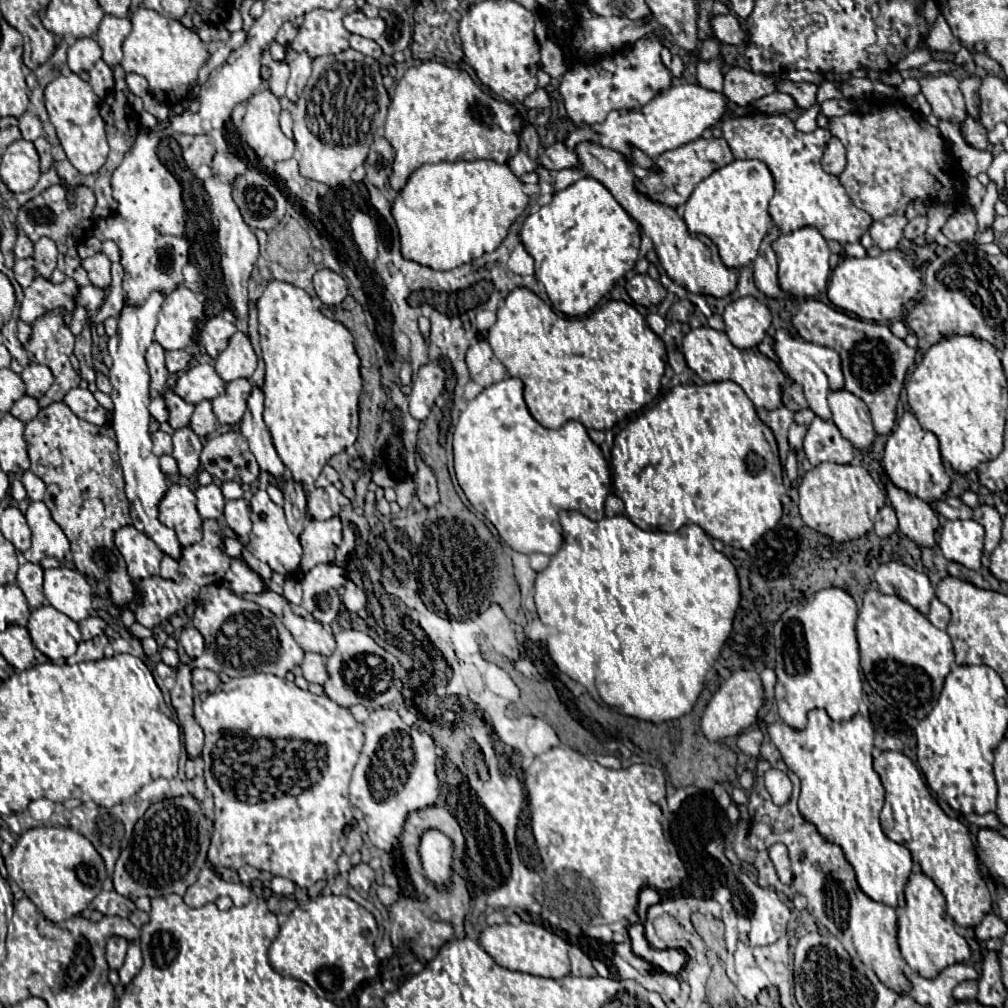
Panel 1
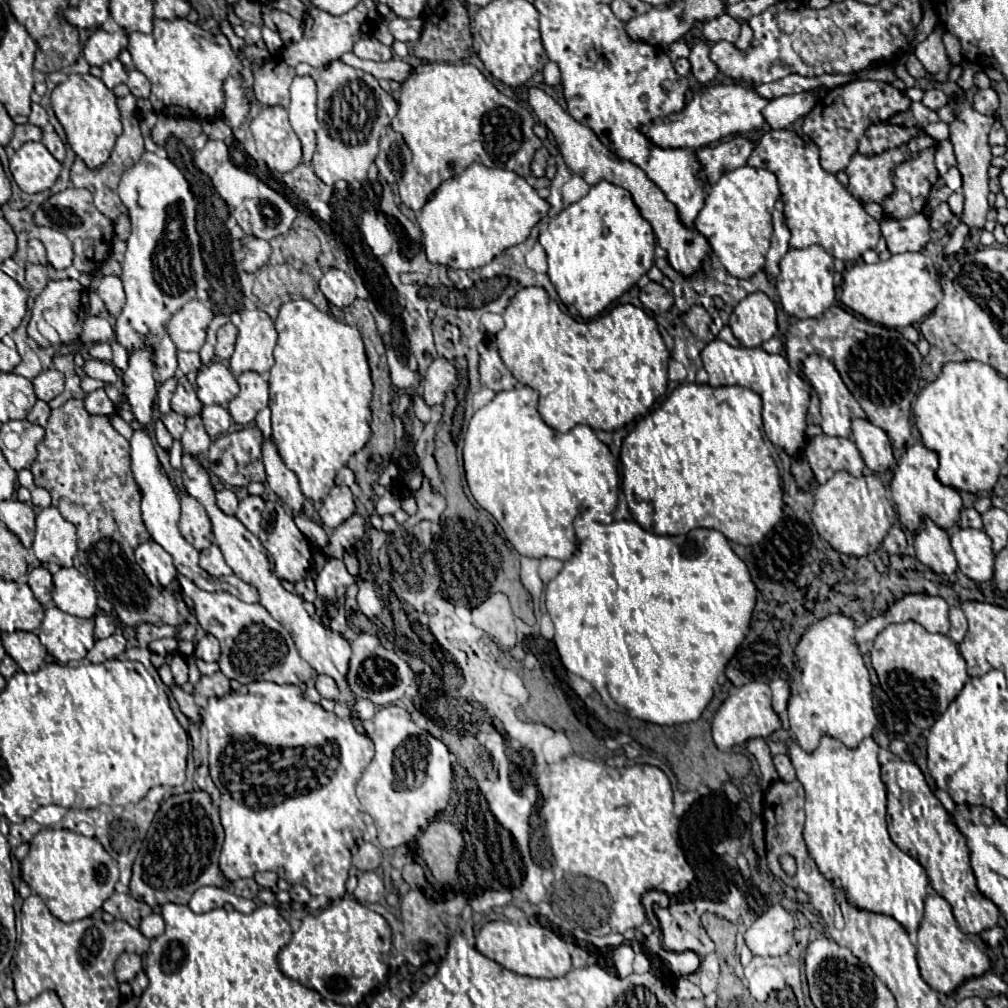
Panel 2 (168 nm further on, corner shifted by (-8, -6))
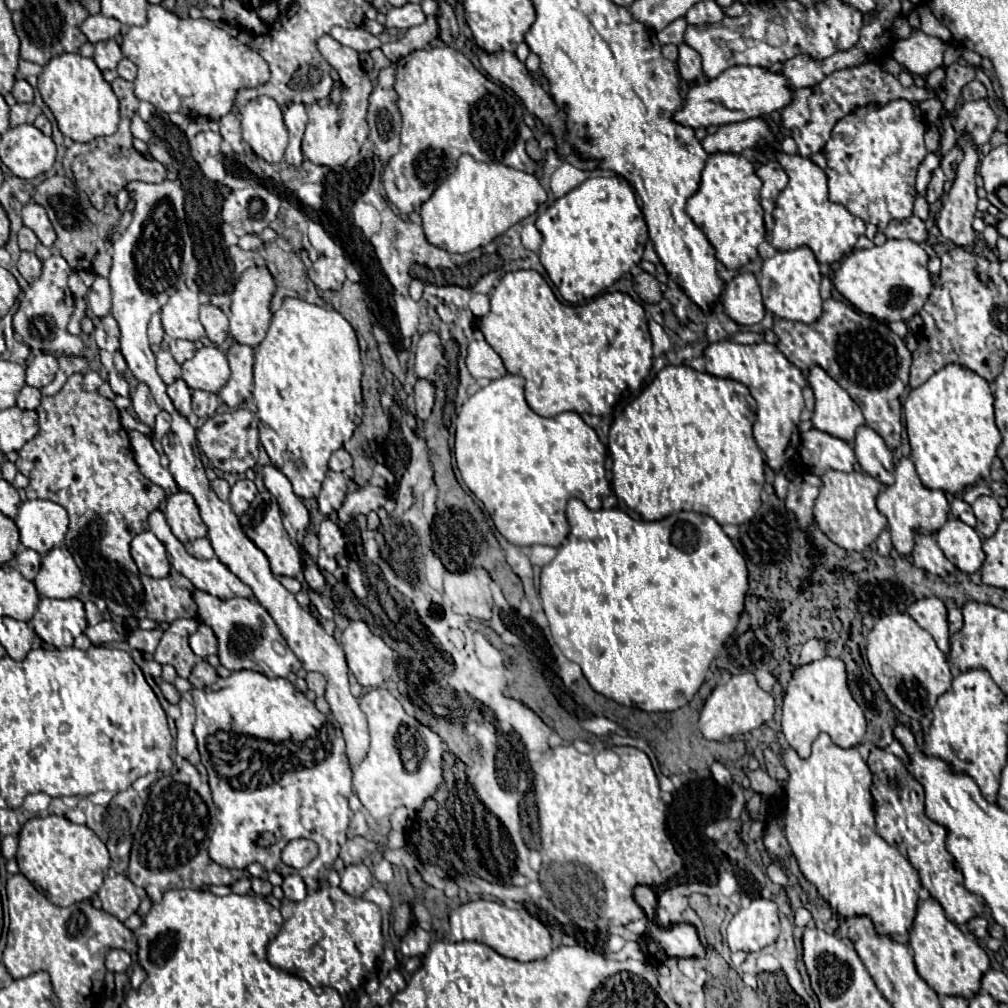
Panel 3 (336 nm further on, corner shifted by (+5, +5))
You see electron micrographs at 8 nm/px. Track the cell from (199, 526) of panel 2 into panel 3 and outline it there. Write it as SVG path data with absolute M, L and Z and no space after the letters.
M179 490L167 498L165 504L167 524L181 542L191 542L207 534L207 526L199 518L199 508L191 494Z

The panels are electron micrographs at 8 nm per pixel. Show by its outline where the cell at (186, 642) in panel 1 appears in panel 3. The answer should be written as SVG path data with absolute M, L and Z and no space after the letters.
M203 622L199 624L197 632L189 638L189 644L191 644L191 650L201 658L217 652L217 638L215 638L213 630Z

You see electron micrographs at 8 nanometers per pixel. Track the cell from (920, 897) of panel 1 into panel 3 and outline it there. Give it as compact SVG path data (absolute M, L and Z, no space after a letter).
M933 898L921 900L917 906L917 916L909 932L909 946L915 954L915 966L919 976L939 994L939 996L967 996L971 998L979 990L979 980L983 972L989 970L989 958L985 950L973 938L965 938L963 932L947 920L941 904Z

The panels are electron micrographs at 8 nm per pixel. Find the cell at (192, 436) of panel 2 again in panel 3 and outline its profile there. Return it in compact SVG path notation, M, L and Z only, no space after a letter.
M177 380L175 384L167 386L167 394L173 400L175 410L181 416L189 418L189 414L191 414L191 390L187 388L187 384L183 384L183 380Z

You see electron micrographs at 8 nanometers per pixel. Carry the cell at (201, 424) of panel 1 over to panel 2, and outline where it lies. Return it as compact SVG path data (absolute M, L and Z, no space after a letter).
M208 405L208 407L202 407L202 421L204 421L204 427L208 431L208 435L212 439L216 439L218 435L226 433L228 427L230 427L230 413L228 409L224 409L222 405Z

